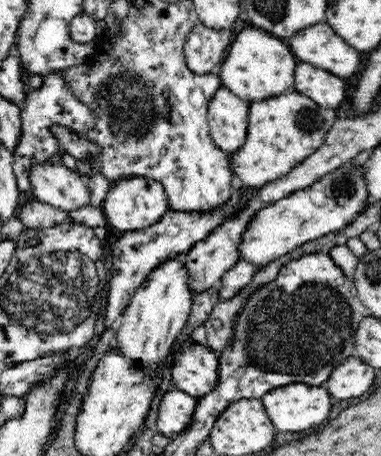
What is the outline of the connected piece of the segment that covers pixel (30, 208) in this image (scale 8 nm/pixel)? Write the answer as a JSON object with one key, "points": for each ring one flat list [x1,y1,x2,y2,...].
{"points":[[23,199,16,215,22,220,23,226,28,229,46,229,60,225,67,218,67,212,38,200]]}

